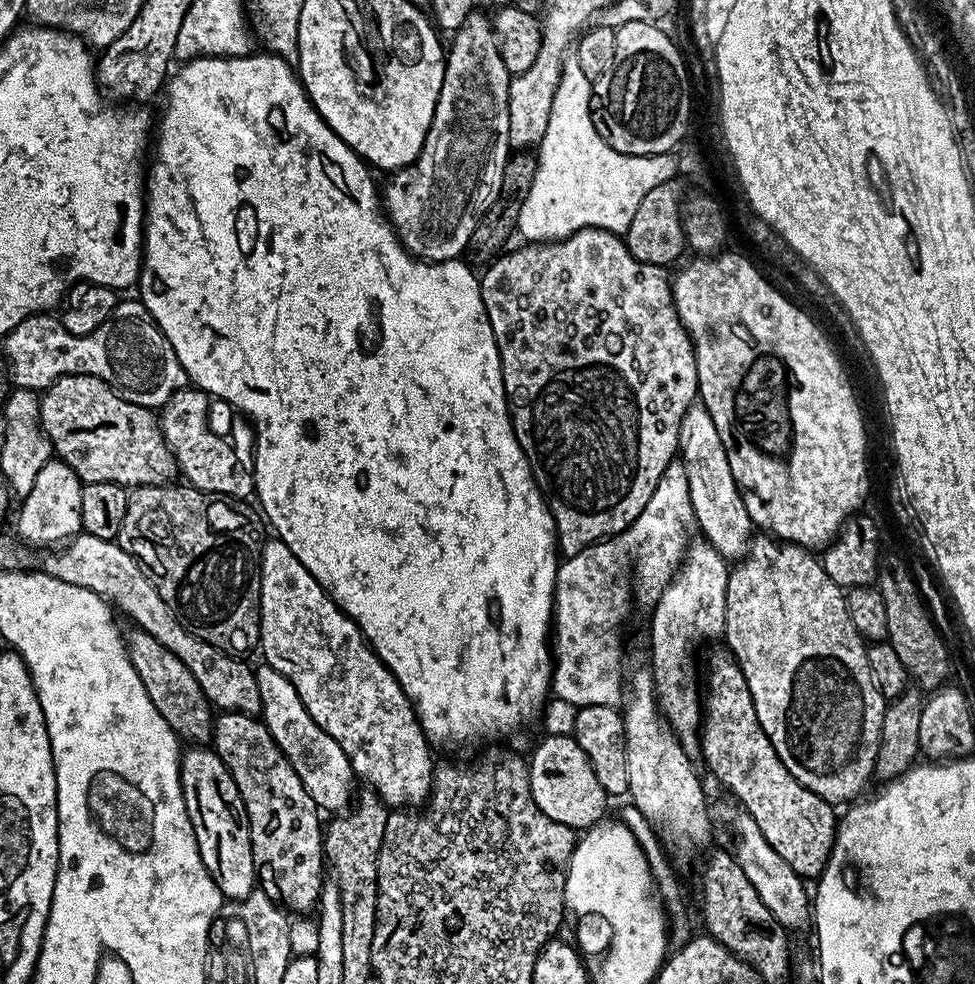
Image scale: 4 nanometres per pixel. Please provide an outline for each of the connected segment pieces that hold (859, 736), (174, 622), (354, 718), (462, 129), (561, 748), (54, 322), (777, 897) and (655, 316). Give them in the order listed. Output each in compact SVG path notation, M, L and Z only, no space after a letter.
M768 534L753 535L747 552L728 574L726 618L722 640L723 643L728 643L725 644L727 651L736 657L741 670L744 671L746 686L750 686L750 698L754 698L754 710L758 714L758 722L762 722L762 730L766 730L766 738L770 738L774 750L778 750L778 758L782 758L782 766L786 766L786 770L790 770L790 774L794 774L794 778L798 778L798 782L802 782L806 790L818 794L833 806L840 806L843 800L855 801L861 795L859 792L867 786L868 779L870 781L873 779L878 746L882 738L882 718L886 701L870 674L866 641L858 634L854 622L850 622L850 610L846 610L845 589L836 585L834 578L826 574L823 563L812 556L815 555L800 544L790 544L787 540L778 540Z
M81 531L57 552L60 553L42 564L43 571L62 582L70 582L70 586L82 586L104 597L117 609L120 607L136 623L133 625L139 631L150 634L150 638L158 638L158 642L162 642L162 646L166 646L166 650L170 650L170 654L174 654L174 658L178 658L178 662L194 674L209 704L225 712L259 713L260 695L253 665L243 664L240 661L243 659L215 648L184 627L162 594L158 594L154 582L150 582L147 574L140 569L138 561L126 554L116 540L94 538L88 532Z
M279 538L265 539L260 549L260 643L258 648L259 651L264 651L263 663L278 670L278 674L286 674L286 678L294 682L294 690L298 690L298 698L302 698L302 706L306 706L310 718L314 718L314 722L318 722L318 726L322 726L322 730L326 730L326 734L330 734L330 738L334 738L334 742L342 746L346 758L352 764L353 773L359 779L361 776L368 783L365 785L375 792L389 809L400 810L405 806L420 806L427 801L432 794L434 763L432 764L431 750L433 749L430 747L428 737L424 735L419 718L416 717L416 709L412 707L412 701L408 699L408 695L402 690L402 686L394 678L391 670L377 658L375 650L368 645L358 625L333 602L327 590L316 581L314 574L310 574L310 570L306 570L306 566L302 566L302 562L294 558L290 546L286 546L286 542L282 542Z
M474 10L466 18L466 22L462 22L462 26L457 28L454 35L451 37L452 48L447 49L446 59L444 62L444 81L442 82L442 90L438 96L438 106L434 108L434 118L432 119L432 128L429 130L426 136L426 142L422 150L420 151L420 157L416 159L415 165L412 167L401 168L398 175L395 178L389 179L382 188L382 208L385 213L390 211L390 192L394 192L394 186L400 186L400 190L404 190L404 186L412 186L412 184L420 184L426 176L430 176L430 186L428 186L428 192L426 192L426 200L424 200L424 210L420 214L420 232L416 234L416 244L410 244L410 238L412 238L412 214L406 214L406 220L404 220L404 226L398 224L394 214L386 214L388 221L392 223L392 229L395 230L397 238L400 240L401 246L404 247L410 256L416 257L418 260L426 260L429 262L439 262L442 260L442 242L448 242L448 240L458 240L462 242L462 247L467 249L469 247L466 243L466 238L472 238L474 230L478 226L478 222L486 214L486 210L490 210L490 206L496 201L496 196L502 190L502 174L506 170L506 162L510 158L510 149L508 143L510 142L510 82L512 76L508 71L506 62L502 58L500 53L500 45L498 43L498 37L494 31L494 24L491 19L488 20L480 13L480 10Z
M545 735L544 741L532 752L532 760L527 761L530 794L546 814L546 818L554 818L554 822L562 822L562 826L570 826L577 830L593 828L605 819L604 811L608 808L610 797L608 791L598 782L598 774L594 774L594 766L590 766L590 758L578 746L572 736Z
M136 298L121 299L115 310L106 318L106 322L102 322L98 330L85 336L70 334L55 315L37 314L23 320L17 328L3 337L2 344L4 356L8 359L8 376L17 389L46 390L60 376L96 376L111 388L115 388L122 398L126 398L126 402L160 410L179 388L189 383L182 362L178 362L178 354L174 354L174 346L170 346L166 334L162 334L146 306Z
M747 814L741 815L741 820L736 824L736 832L740 835L740 841L734 847L734 855L738 866L742 866L746 878L750 878L750 883L754 885L754 890L758 890L758 898L766 902L766 910L778 918L778 922L785 930L792 928L809 927L810 921L814 916L814 908L810 903L810 892L804 889L805 881L794 870L790 870L787 862L780 857L762 838L762 830L758 830L758 822L750 818Z
M583 228L581 232L568 237L568 239L563 242L532 242L524 247L528 248L516 248L513 252L508 250L495 257L495 259L485 267L489 268L486 269L485 272L482 272L480 276L480 289L482 290L482 302L486 306L486 314L490 318L490 326L494 330L494 338L498 346L504 389L508 395L508 410L512 414L512 429L518 438L518 442L522 446L522 450L526 454L528 464L532 468L532 477L535 478L536 484L540 487L540 492L543 494L544 501L547 502L550 514L556 523L556 542L559 551L563 553L565 557L569 557L578 554L582 550L586 550L591 544L598 543L599 540L607 540L610 536L617 536L618 533L626 531L634 522L634 518L638 518L638 514L642 514L642 510L646 506L646 502L650 502L650 494L654 494L654 490L658 486L658 482L662 478L666 466L677 459L680 446L680 423L686 414L686 410L692 407L698 396L696 390L698 386L698 370L696 369L692 340L688 336L688 331L684 328L684 323L680 321L680 315L678 314L676 303L672 297L672 280L670 276L664 273L667 271L659 264L638 262L634 256L630 254L627 243L625 243L617 233L607 232L601 228Z

